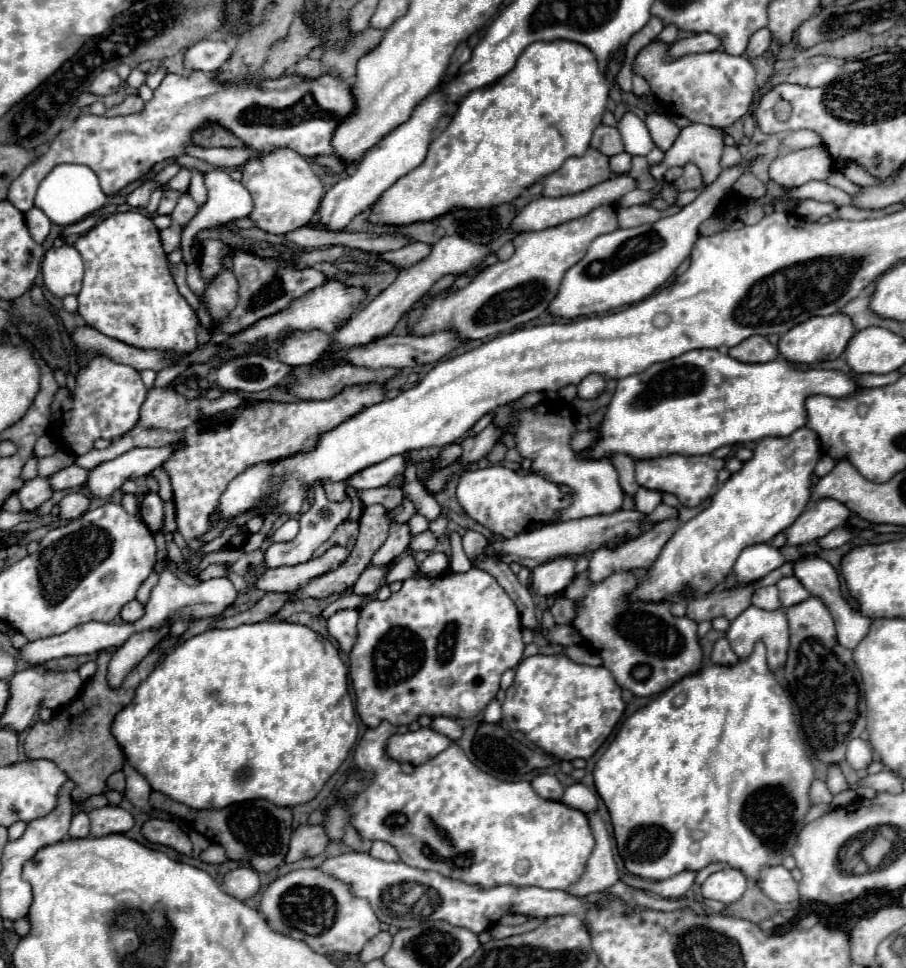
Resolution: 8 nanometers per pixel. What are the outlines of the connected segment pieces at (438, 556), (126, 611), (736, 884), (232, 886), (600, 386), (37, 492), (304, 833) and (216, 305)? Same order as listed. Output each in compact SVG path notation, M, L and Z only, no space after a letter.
M430 553L422 563L420 563L420 571L426 573L428 577L438 577L446 571L448 567L448 559L442 553Z
M130 601L130 603L126 603L126 605L122 607L122 611L120 611L120 617L122 617L124 621L128 621L128 623L138 621L142 615L144 615L144 605L138 603L138 601Z
M722 869L702 883L702 895L720 903L736 903L748 887L748 879L738 869Z
M238 867L224 875L222 889L240 901L246 901L260 891L260 877L250 867Z
M588 375L580 385L578 385L578 397L580 399L596 399L604 391L604 377L600 375Z
M36 477L36 479L28 481L16 495L18 495L20 503L22 503L22 509L28 511L28 513L32 513L32 511L36 511L46 499L52 497L52 489L50 489L50 485L48 485L48 479Z
M300 825L292 833L290 851L288 851L286 861L292 863L302 857L320 855L326 849L326 845L328 845L328 835L322 825Z
M230 257L224 261L220 275L206 287L204 301L210 307L212 313L212 323L218 325L218 321L226 319L228 313L236 307L236 279L232 273L232 263Z

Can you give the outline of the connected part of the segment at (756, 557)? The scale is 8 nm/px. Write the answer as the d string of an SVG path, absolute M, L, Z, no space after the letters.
M758 543L752 547L746 547L734 565L734 579L738 583L754 583L762 577L766 577L770 571L780 567L784 563L784 557L778 549L774 549L768 543Z

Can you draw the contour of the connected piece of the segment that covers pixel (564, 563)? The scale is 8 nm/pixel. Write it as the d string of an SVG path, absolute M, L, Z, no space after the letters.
M560 557L552 563L542 563L536 569L532 569L532 589L542 595L550 597L554 593L564 591L574 577L574 559L572 557Z

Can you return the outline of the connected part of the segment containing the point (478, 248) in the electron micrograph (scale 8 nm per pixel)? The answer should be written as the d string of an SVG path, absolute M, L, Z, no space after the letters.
M456 235L442 237L436 245L432 245L432 253L424 261L416 263L410 269L400 269L398 279L386 291L382 291L376 299L372 299L364 309L360 309L342 329L338 329L334 333L334 339L338 339L338 343L342 343L342 347L366 347L366 343L372 343L372 341L388 335L394 329L394 325L400 321L400 317L410 309L410 305L414 301L418 301L442 275L468 271L470 267L480 263L486 255L488 255L486 245L470 243L468 239L456 237Z

